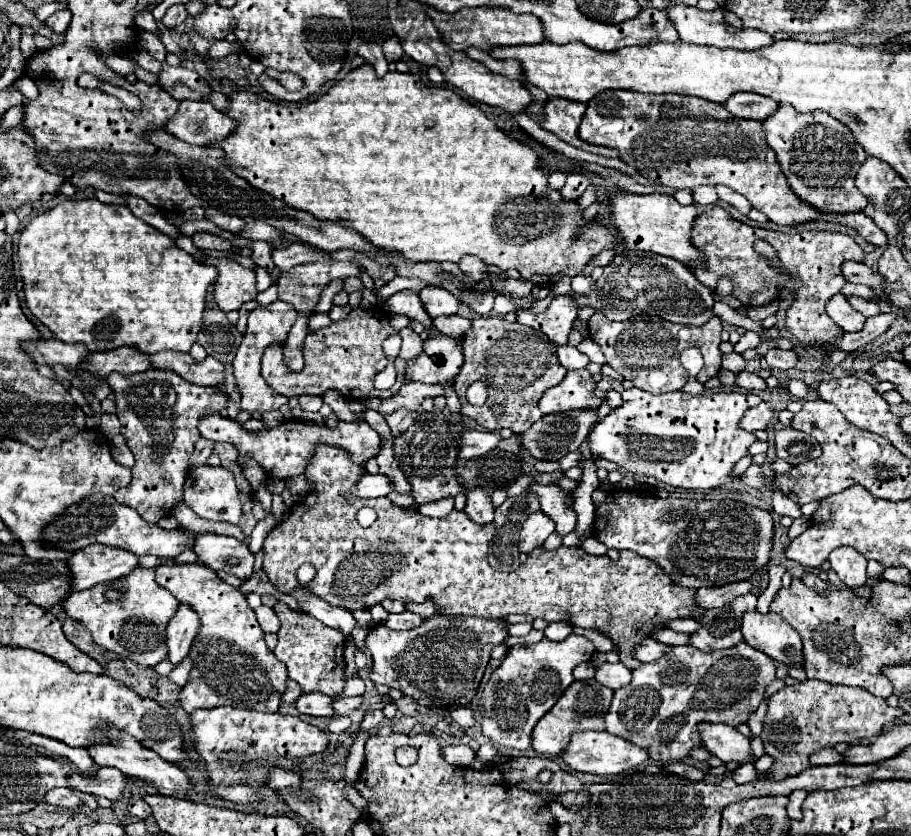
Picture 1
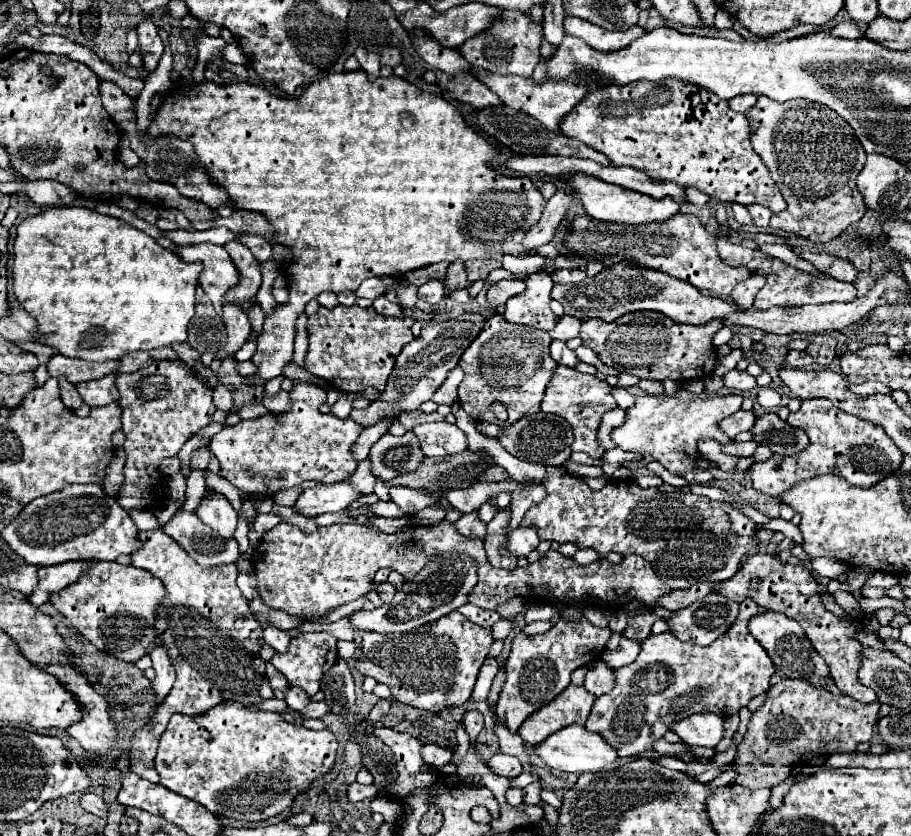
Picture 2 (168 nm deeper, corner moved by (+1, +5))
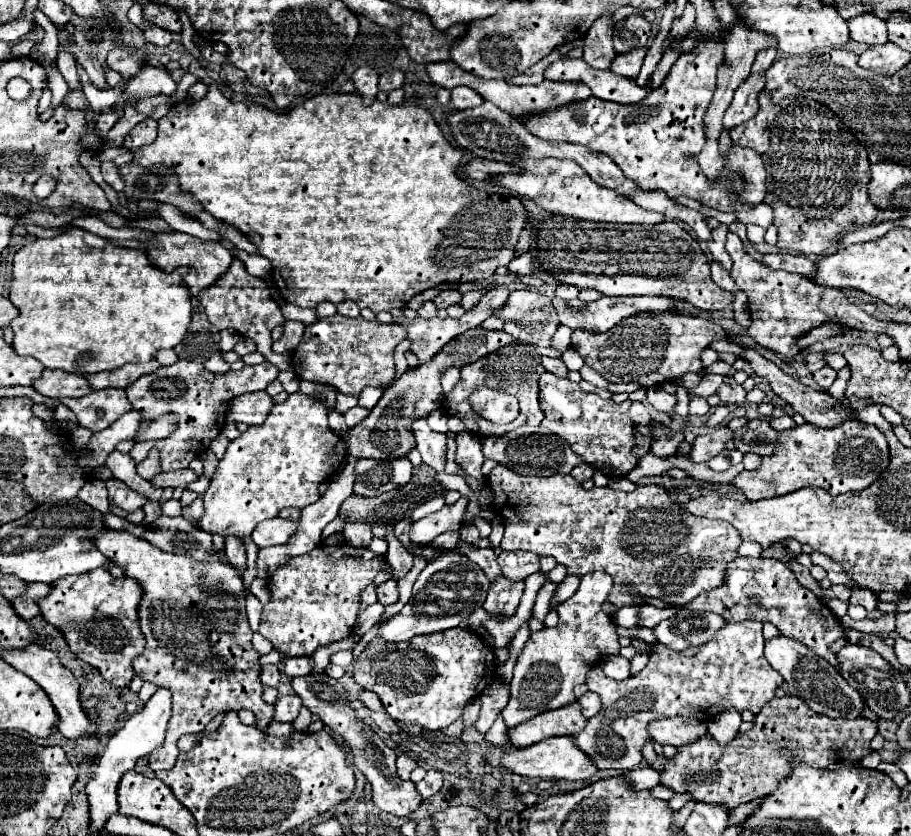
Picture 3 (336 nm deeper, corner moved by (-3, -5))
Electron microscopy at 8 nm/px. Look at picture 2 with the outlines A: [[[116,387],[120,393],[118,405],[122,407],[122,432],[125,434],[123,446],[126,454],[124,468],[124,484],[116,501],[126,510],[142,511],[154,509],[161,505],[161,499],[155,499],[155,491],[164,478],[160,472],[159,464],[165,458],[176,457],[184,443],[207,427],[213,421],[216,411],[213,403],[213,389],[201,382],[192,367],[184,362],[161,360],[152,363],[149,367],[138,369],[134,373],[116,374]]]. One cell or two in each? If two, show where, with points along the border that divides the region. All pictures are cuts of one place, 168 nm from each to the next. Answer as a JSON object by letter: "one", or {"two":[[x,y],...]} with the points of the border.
{"A":"one"}

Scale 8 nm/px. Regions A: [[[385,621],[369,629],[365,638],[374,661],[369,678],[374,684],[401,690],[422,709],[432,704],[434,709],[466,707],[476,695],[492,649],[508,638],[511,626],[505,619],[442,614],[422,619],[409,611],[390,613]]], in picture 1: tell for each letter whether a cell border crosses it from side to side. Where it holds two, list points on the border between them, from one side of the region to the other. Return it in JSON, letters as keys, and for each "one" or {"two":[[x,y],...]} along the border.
{"A":{"two":[[423,619],[417,626],[405,630],[392,629],[384,624]]}}

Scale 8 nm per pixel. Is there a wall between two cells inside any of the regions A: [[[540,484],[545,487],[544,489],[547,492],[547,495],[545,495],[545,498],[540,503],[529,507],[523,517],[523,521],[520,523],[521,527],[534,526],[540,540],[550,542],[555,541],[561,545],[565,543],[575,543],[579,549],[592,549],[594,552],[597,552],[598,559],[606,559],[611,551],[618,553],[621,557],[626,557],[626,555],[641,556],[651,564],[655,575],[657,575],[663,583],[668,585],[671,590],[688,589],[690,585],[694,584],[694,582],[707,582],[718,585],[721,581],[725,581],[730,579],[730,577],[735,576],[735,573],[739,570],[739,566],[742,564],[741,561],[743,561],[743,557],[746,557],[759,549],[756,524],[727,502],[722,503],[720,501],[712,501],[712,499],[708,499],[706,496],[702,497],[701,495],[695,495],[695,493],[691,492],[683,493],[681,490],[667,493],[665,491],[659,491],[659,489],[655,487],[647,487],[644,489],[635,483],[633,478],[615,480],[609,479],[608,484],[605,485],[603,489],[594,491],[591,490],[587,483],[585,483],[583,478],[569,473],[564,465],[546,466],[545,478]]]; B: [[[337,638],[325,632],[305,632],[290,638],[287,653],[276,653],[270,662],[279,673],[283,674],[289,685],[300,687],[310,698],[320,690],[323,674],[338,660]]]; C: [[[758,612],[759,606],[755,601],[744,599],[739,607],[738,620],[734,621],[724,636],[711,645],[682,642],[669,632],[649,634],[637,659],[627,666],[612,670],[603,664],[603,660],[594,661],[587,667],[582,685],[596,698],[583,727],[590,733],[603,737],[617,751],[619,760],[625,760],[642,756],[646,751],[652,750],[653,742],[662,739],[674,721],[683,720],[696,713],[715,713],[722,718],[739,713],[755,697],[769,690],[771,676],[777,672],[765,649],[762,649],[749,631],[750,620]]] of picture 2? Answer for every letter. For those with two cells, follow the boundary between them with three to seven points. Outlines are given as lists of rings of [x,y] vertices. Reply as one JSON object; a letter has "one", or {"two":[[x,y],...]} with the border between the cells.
{"A":"one","B":"one","C":{"two":[[613,670],[614,685],[596,698]]}}

